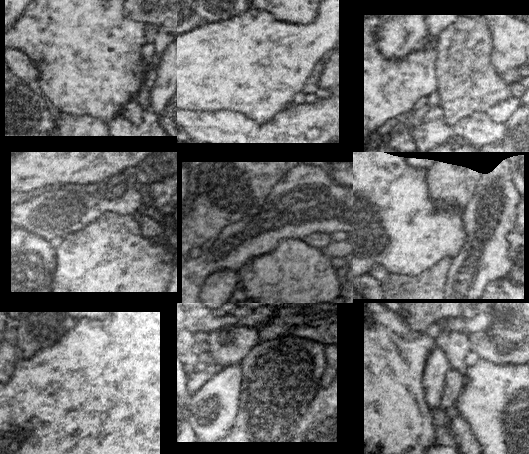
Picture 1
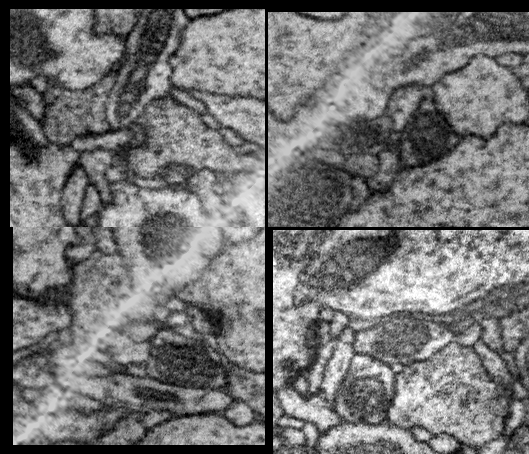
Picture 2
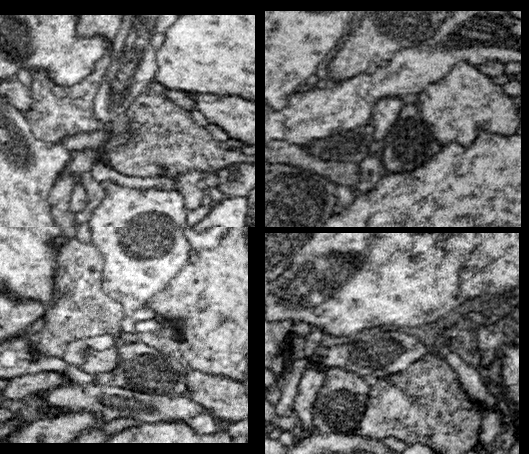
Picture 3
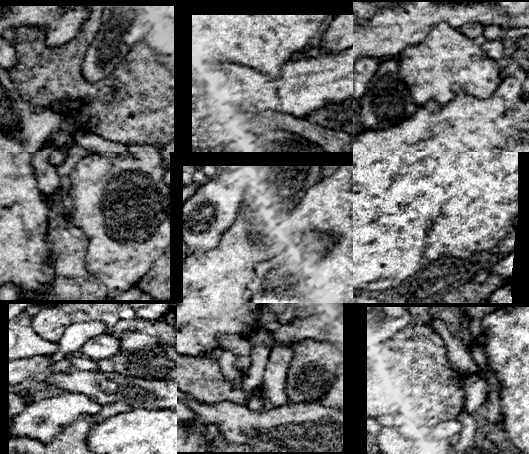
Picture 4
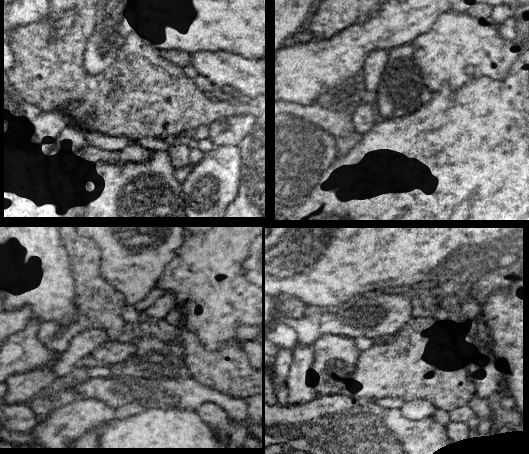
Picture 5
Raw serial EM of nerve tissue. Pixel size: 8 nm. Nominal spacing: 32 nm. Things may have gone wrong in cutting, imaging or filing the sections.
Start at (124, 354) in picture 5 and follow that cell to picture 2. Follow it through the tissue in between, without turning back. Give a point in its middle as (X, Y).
(126, 351)

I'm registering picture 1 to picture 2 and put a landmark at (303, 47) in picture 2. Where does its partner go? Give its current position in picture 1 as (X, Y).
(281, 54)

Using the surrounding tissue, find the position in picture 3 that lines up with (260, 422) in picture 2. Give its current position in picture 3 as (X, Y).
(223, 429)

